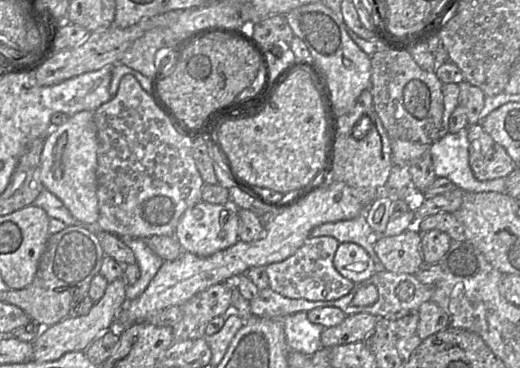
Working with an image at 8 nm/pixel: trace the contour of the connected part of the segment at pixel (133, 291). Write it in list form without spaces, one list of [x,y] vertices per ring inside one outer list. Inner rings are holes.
[[[126,236],[120,237],[120,239],[133,251],[140,268],[138,281],[126,287],[126,299],[131,301],[144,292],[159,271],[164,260],[149,248],[143,239]]]

